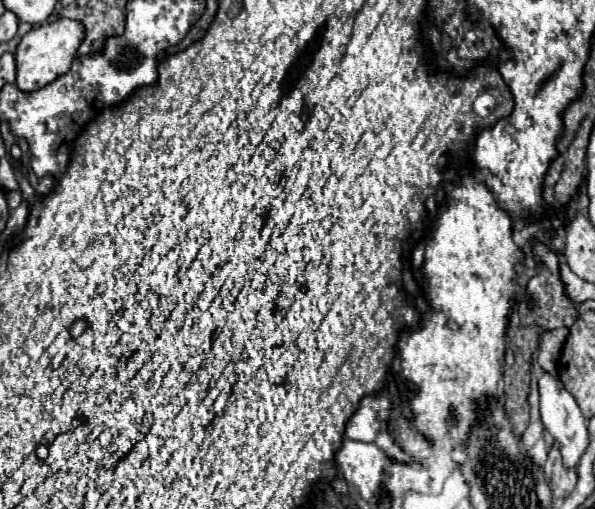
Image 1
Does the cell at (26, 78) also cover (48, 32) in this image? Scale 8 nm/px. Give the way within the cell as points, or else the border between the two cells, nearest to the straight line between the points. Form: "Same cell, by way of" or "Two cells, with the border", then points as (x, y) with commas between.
Same cell, by way of (46, 58)

